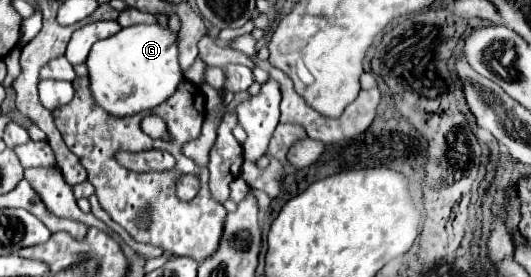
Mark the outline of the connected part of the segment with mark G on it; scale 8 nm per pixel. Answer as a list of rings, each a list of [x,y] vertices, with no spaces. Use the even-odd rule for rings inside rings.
[[[131,25],[107,39],[95,41],[85,61],[95,103],[113,117],[131,117],[167,101],[183,81],[175,43],[177,33],[161,25]]]

